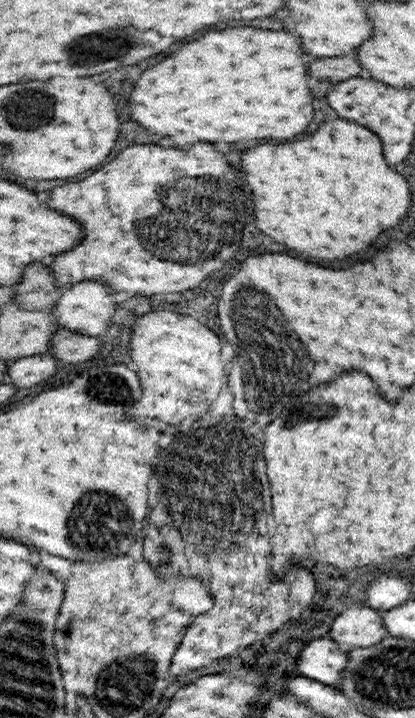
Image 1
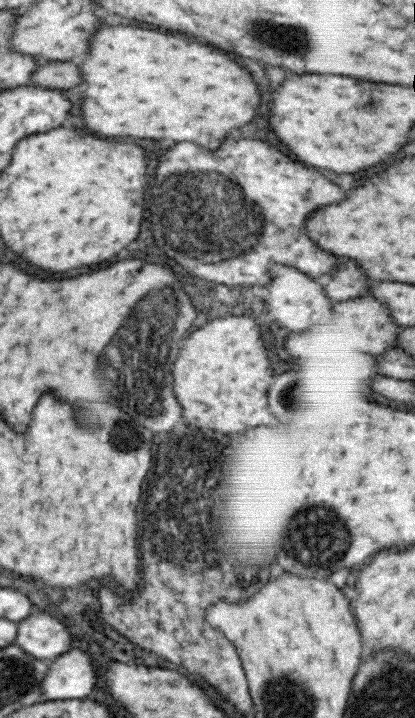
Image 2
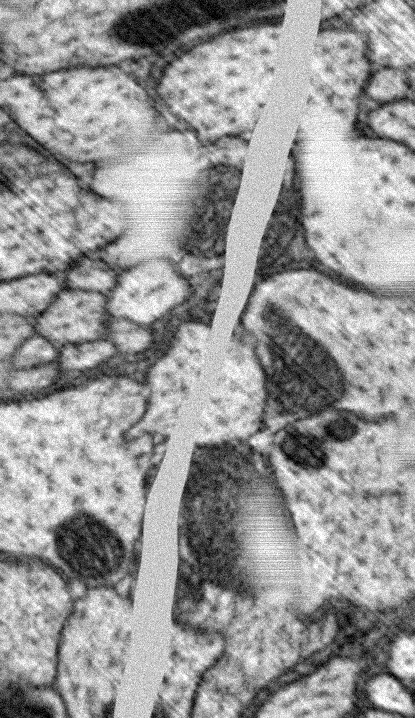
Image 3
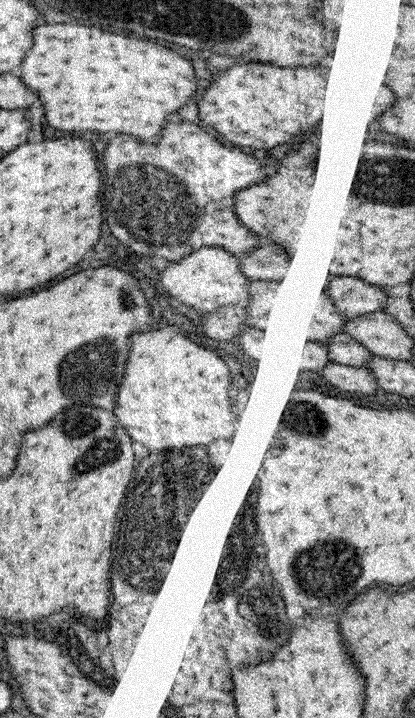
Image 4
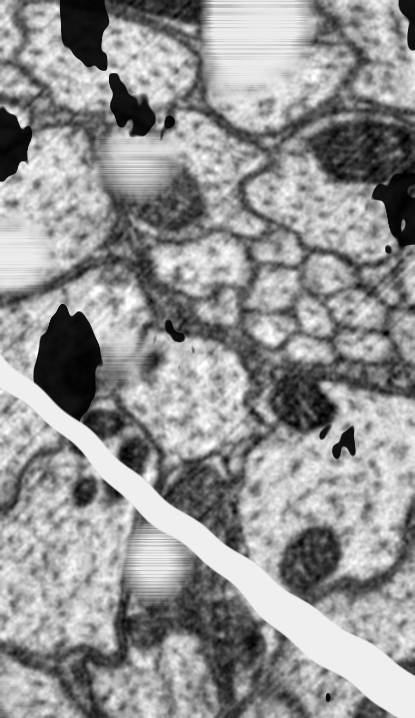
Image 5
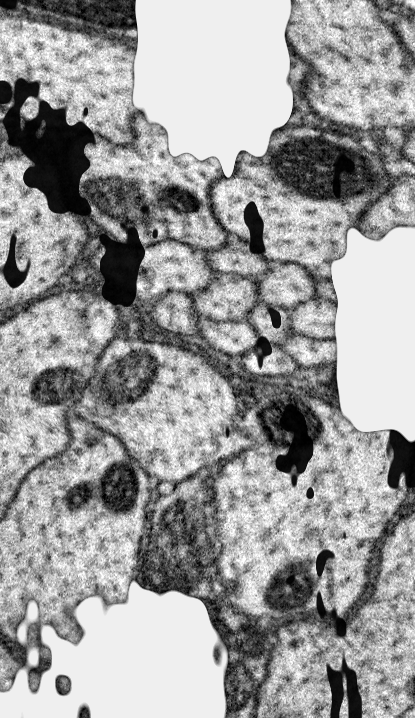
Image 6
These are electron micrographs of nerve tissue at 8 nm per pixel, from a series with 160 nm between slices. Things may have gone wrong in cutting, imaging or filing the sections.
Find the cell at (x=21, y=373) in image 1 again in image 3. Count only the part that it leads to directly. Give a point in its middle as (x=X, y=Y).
(x=79, y=356)

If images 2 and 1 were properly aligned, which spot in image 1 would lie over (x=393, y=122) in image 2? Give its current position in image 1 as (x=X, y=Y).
(x=21, y=122)

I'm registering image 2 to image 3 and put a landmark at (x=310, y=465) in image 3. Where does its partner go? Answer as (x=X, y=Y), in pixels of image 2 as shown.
(x=117, y=462)

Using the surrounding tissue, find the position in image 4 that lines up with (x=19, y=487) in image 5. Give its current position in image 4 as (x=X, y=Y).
(x=11, y=477)

